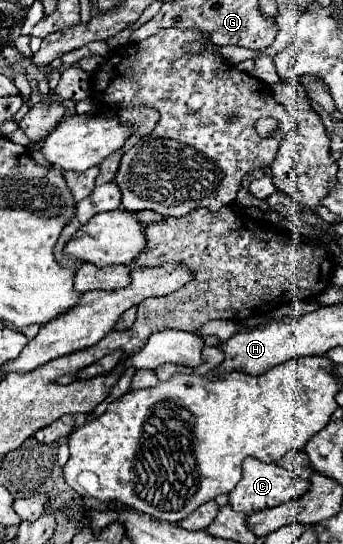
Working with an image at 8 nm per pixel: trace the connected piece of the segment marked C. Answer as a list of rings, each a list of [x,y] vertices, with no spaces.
[[[246,458],[244,464],[242,464],[242,480],[236,484],[236,488],[228,494],[230,498],[230,506],[236,510],[236,512],[242,512],[242,514],[252,514],[256,510],[264,510],[264,508],[274,508],[274,506],[280,506],[296,496],[302,496],[308,492],[310,484],[306,480],[302,480],[298,474],[278,466],[278,464],[264,464],[256,458]]]

